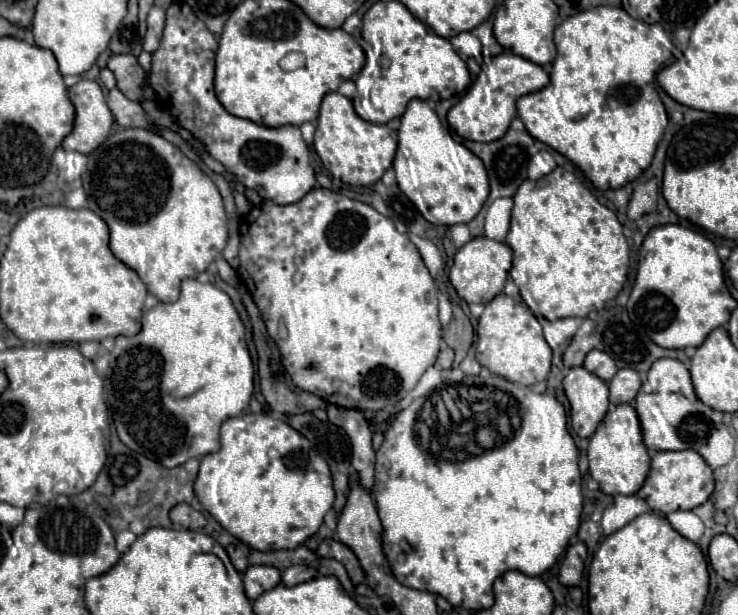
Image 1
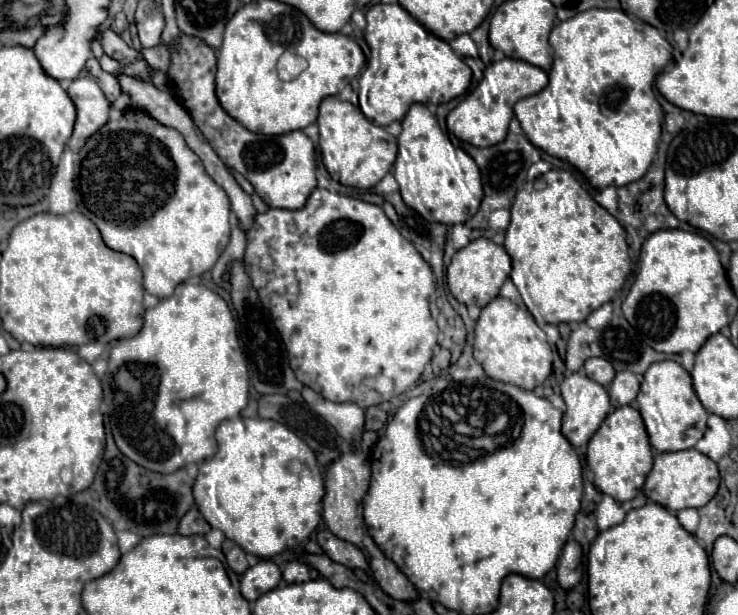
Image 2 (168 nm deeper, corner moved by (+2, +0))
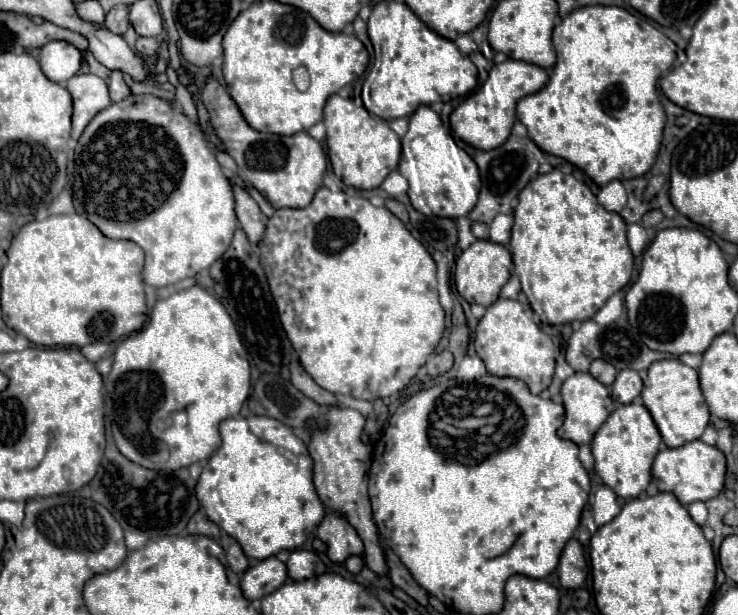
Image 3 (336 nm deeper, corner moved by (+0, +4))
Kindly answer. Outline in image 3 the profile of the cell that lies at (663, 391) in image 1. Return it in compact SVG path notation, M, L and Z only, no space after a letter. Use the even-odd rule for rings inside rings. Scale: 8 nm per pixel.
M678 358L660 360L648 368L648 376L642 389L642 400L668 448L678 448L692 440L698 440L704 428L708 426L710 412L698 386L698 372L682 364Z

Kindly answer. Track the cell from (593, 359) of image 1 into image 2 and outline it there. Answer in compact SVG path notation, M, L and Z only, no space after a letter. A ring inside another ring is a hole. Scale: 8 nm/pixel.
M588 358L586 364L584 364L584 370L586 370L588 378L596 380L604 388L608 388L608 384L612 382L612 378L616 374L614 368L612 368L612 364L608 360L604 360L604 358Z

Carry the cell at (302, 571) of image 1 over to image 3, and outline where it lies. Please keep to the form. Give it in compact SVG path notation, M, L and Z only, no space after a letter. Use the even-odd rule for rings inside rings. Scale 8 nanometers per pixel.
M294 550L286 562L288 576L292 580L306 580L316 574L316 560L318 556L308 550Z

